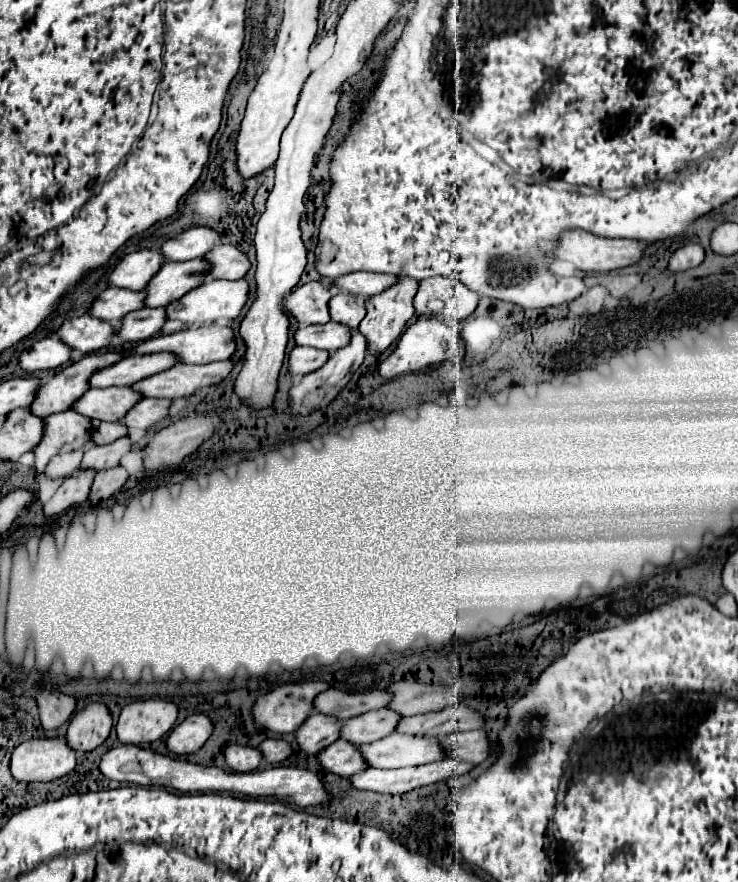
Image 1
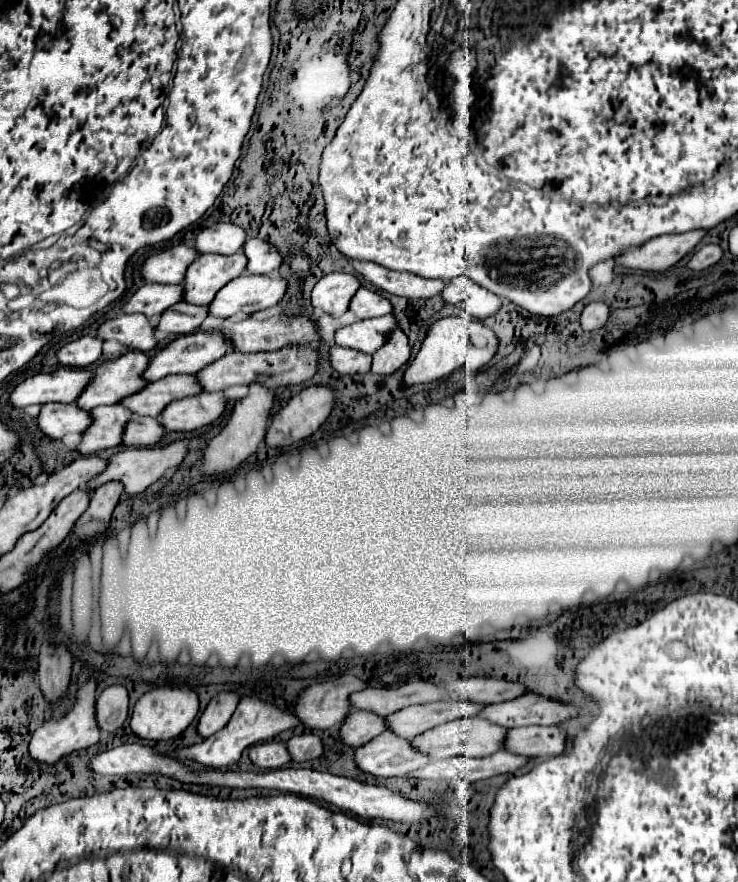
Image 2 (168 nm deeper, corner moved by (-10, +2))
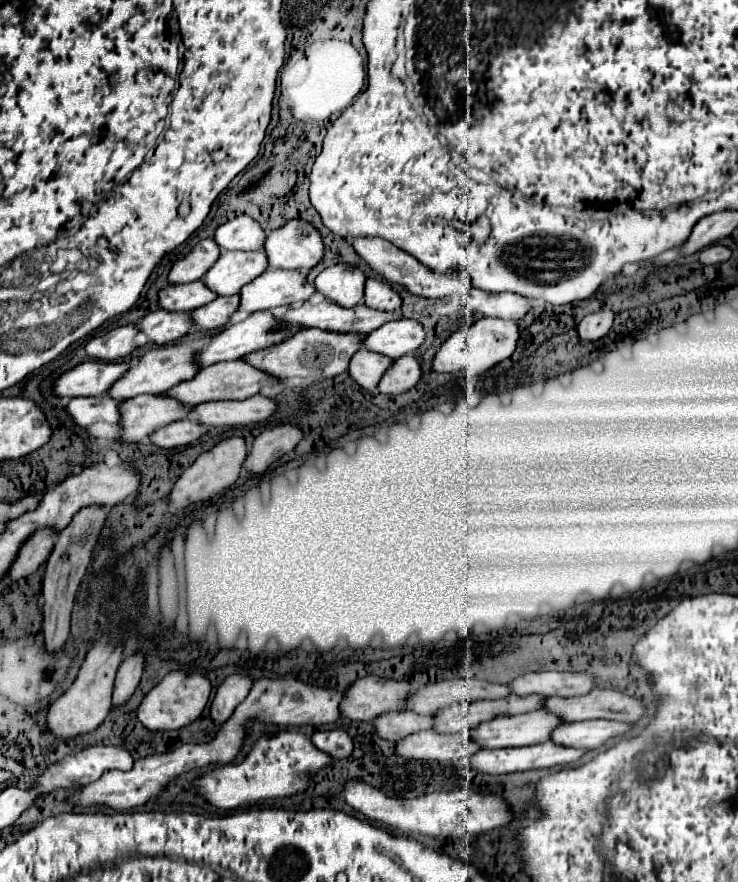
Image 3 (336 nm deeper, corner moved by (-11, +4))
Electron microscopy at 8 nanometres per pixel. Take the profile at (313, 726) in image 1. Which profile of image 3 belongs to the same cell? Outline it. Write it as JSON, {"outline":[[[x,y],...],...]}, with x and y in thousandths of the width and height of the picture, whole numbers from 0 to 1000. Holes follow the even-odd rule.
{"outline":[[[556,805],[520,807],[518,812],[512,812],[512,816],[504,819],[512,834],[518,834],[520,839],[528,839],[528,841],[537,841],[566,828],[580,828],[580,825],[585,825],[585,821],[588,821],[585,812],[569,812]]]}

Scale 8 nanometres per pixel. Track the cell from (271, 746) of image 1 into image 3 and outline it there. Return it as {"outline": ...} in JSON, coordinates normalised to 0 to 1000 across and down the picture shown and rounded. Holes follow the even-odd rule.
{"outline":[[[466,828],[425,830],[420,839],[434,853],[442,853],[450,859],[469,859],[477,853],[477,837]]]}

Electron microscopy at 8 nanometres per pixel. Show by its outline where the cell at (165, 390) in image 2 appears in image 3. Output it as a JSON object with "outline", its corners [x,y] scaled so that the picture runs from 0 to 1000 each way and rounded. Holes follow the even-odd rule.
{"outline":[[[317,408],[317,410],[295,410],[287,413],[282,417],[271,417],[268,424],[260,431],[249,431],[247,435],[238,435],[230,444],[222,444],[220,449],[236,449],[238,454],[247,454],[247,458],[274,458],[282,454],[328,454],[328,451],[339,451],[344,447],[350,447],[352,438],[358,435],[377,435],[377,431],[366,429],[360,422],[341,417],[339,413],[328,410],[328,408]]]}

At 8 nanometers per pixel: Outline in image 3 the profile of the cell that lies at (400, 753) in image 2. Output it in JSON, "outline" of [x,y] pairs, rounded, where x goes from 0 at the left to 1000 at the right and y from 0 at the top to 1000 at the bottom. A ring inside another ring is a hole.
{"outline":[[[577,828],[561,830],[561,834],[550,834],[550,839],[539,839],[534,848],[539,848],[539,857],[550,857],[550,862],[585,864],[585,862],[612,862],[640,857],[648,850],[648,844],[640,839],[634,830],[610,834]]]}

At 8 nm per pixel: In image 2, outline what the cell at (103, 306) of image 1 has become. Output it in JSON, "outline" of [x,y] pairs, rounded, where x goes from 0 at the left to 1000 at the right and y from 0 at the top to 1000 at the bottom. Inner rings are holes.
{"outline":[[[196,322],[191,324],[175,342],[167,347],[169,354],[191,354],[199,361],[215,361],[226,349],[237,347],[248,340],[248,322],[226,324],[226,322]]]}

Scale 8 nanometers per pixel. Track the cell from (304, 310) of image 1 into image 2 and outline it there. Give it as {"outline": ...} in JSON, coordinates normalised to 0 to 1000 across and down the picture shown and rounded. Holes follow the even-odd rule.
{"outline":[[[443,311],[427,322],[421,331],[421,345],[427,351],[435,351],[451,361],[462,361],[470,354],[473,342],[486,324],[489,322],[478,311]]]}

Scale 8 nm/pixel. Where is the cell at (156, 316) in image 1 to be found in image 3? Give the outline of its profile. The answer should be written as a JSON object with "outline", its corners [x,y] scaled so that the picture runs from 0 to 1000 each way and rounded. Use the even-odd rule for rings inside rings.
{"outline":[[[298,336],[293,340],[287,340],[285,345],[276,345],[274,349],[263,349],[257,354],[257,363],[263,370],[274,372],[274,374],[293,374],[306,370],[312,356],[322,349],[322,340],[325,336]]]}

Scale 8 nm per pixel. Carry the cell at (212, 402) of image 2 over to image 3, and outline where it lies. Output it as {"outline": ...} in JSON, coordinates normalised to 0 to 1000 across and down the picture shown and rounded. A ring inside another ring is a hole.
{"outline":[[[339,449],[333,454],[287,454],[257,463],[263,472],[276,483],[339,483],[363,476],[371,467],[374,456],[358,449]]]}

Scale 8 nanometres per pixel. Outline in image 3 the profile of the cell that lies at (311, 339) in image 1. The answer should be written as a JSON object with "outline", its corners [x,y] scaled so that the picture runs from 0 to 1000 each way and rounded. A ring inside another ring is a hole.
{"outline":[[[539,361],[518,367],[493,385],[493,395],[520,404],[547,404],[561,399],[575,388],[575,372],[564,363]]]}

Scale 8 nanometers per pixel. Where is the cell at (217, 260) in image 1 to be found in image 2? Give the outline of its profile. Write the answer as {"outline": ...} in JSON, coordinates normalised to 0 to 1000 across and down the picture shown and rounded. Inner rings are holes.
{"outline":[[[335,270],[329,286],[337,295],[335,302],[337,311],[364,311],[375,306],[386,295],[373,279],[367,279],[362,272],[354,270]]]}

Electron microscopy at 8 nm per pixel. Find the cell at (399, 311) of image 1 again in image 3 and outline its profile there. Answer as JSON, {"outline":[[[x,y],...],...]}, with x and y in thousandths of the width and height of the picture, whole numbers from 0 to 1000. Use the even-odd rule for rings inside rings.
{"outline":[[[558,401],[542,404],[534,408],[534,417],[518,426],[518,433],[512,433],[512,442],[518,447],[545,447],[556,440],[561,440],[569,431],[569,413]]]}

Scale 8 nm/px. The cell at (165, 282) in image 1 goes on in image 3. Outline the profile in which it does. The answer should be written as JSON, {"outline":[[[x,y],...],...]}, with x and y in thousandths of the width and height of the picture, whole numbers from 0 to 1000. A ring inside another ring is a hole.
{"outline":[[[298,283],[293,299],[274,313],[279,327],[290,327],[295,336],[322,333],[331,322],[360,306],[360,288],[350,286],[312,286]]]}

